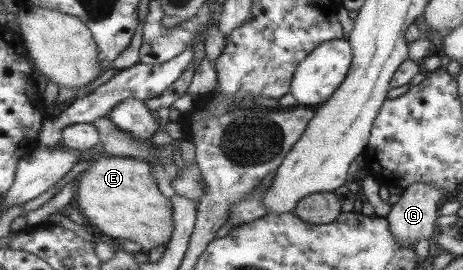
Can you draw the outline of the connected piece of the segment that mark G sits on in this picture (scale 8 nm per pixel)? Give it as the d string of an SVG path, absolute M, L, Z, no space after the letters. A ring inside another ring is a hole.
M412 183L400 194L397 202L393 203L385 216L390 232L397 245L413 249L414 243L420 239L429 239L434 233L434 219L438 215L438 201L444 199L444 193L437 185L431 183Z

